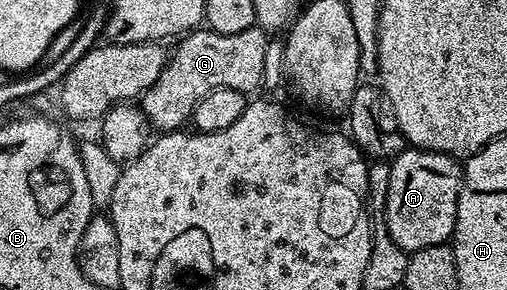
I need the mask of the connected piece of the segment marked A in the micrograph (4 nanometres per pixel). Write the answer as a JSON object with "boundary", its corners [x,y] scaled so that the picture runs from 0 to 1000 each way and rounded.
{"boundary":[[[805,503],[777,548],[769,552],[767,679],[763,683],[763,786],[767,817],[791,862],[805,872],[846,859],[846,845],[882,838],[897,807],[901,762],[901,693],[905,652],[913,641],[913,576],[893,534],[872,534],[866,521],[828,521]]]}

